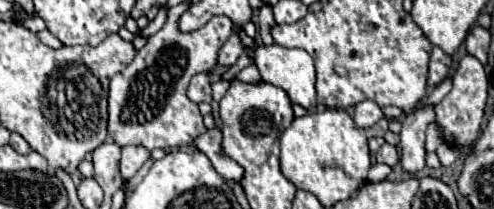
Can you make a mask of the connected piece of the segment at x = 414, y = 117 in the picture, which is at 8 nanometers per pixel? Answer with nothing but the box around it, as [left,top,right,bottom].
[400,104,436,174]

